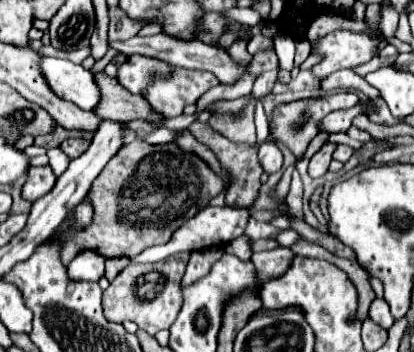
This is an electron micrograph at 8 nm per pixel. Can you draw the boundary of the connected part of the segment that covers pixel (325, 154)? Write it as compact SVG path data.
M326 143L318 153L314 153L314 157L310 159L308 173L312 177L322 177L328 171L328 165L332 161L332 153L334 151L336 151L336 143Z

